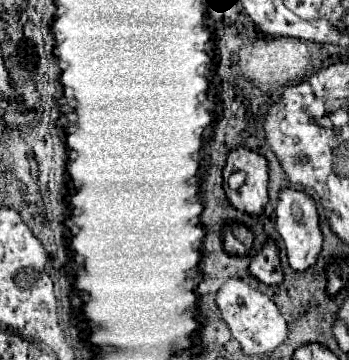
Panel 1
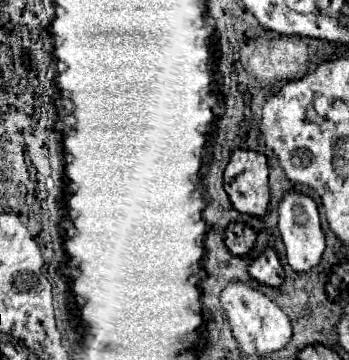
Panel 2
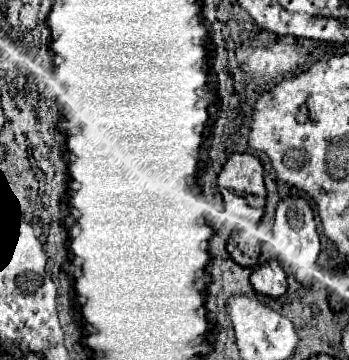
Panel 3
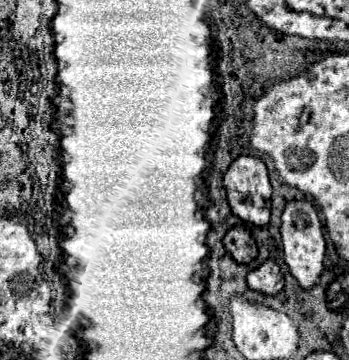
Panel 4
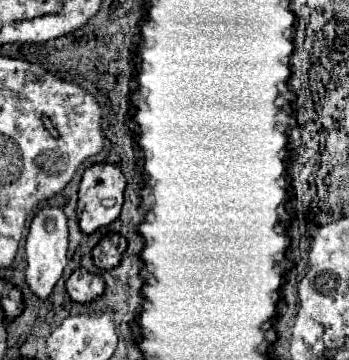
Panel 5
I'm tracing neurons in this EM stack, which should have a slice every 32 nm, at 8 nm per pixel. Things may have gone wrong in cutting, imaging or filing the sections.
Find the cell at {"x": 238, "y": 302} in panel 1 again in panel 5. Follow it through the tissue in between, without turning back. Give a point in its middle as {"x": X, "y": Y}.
{"x": 87, "y": 341}

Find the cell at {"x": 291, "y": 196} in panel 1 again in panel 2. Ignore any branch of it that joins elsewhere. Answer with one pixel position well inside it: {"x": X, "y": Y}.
{"x": 299, "y": 221}

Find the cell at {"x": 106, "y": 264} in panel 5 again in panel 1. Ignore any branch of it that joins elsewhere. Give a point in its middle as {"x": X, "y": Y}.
{"x": 237, "y": 240}

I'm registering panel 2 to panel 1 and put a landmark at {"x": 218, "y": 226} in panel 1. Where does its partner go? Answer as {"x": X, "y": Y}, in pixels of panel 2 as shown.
{"x": 219, "y": 223}

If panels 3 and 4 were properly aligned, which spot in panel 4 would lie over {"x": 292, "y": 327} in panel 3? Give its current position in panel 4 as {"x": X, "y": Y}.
{"x": 289, "y": 321}

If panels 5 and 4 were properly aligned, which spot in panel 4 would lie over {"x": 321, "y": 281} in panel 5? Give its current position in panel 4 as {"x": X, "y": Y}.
{"x": 26, "y": 284}

